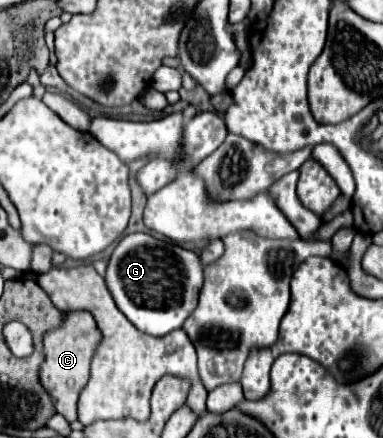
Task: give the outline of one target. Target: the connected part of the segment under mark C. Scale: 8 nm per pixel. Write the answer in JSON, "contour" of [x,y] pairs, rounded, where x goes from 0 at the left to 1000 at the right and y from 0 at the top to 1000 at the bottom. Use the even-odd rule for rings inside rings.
{"contour":[[[162,712],[167,735],[120,758],[115,767],[115,826],[110,840],[99,845],[110,881],[131,904],[141,904],[141,927],[146,941],[162,945],[178,963],[198,959],[198,913],[209,890],[225,881],[235,863],[235,813],[245,808],[251,785],[261,781],[261,763],[251,749],[245,726],[235,712]]]}

